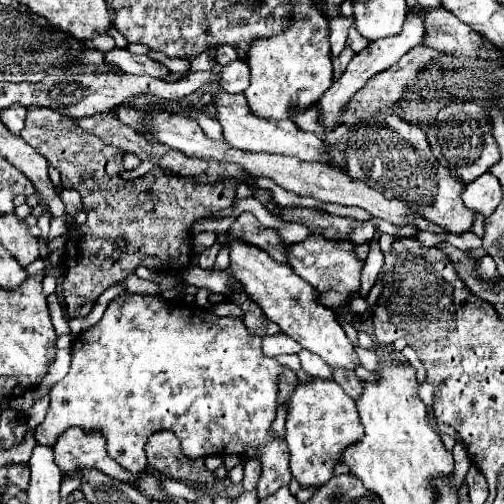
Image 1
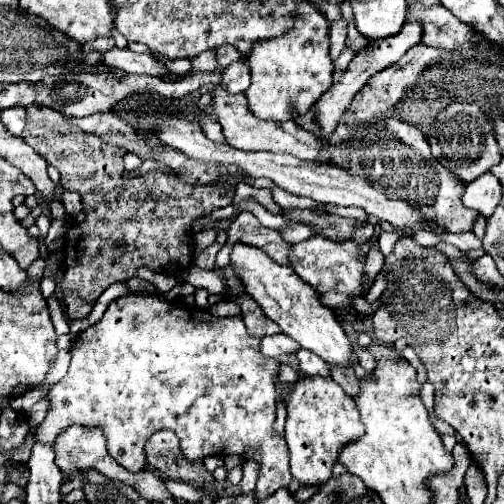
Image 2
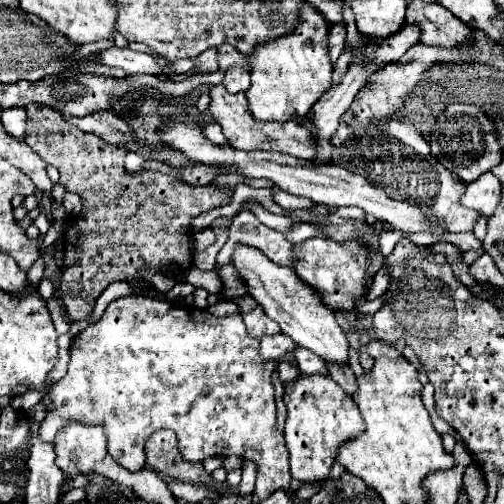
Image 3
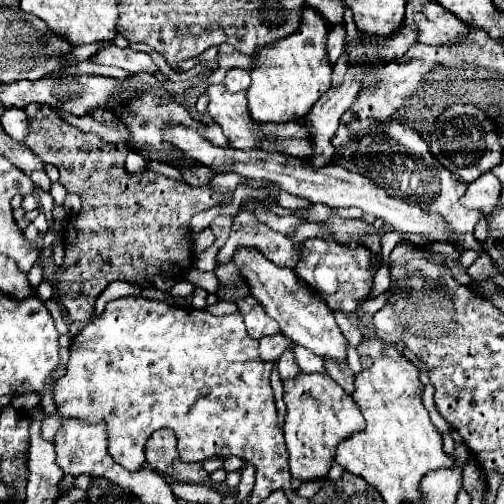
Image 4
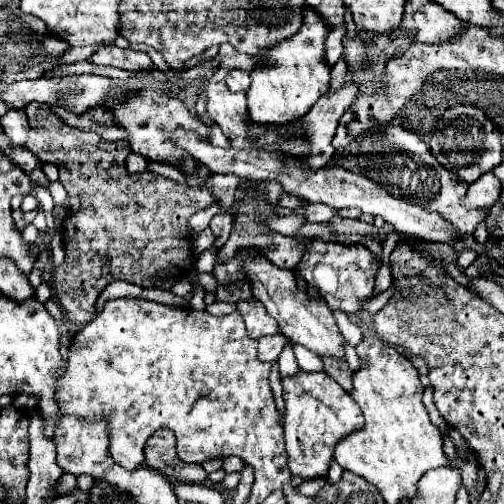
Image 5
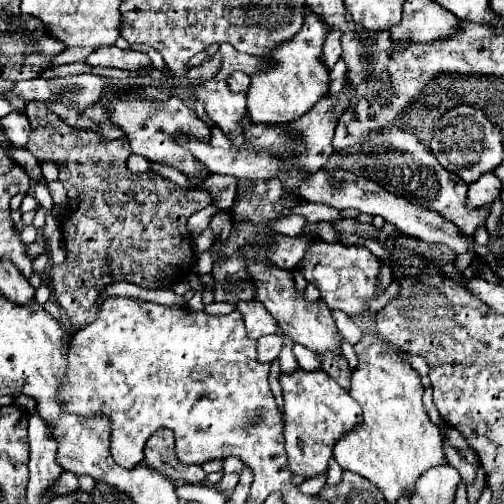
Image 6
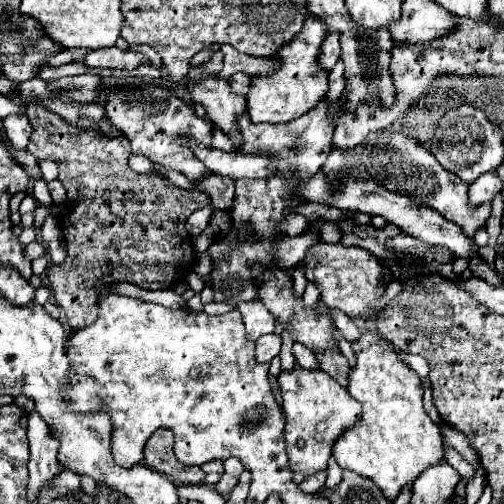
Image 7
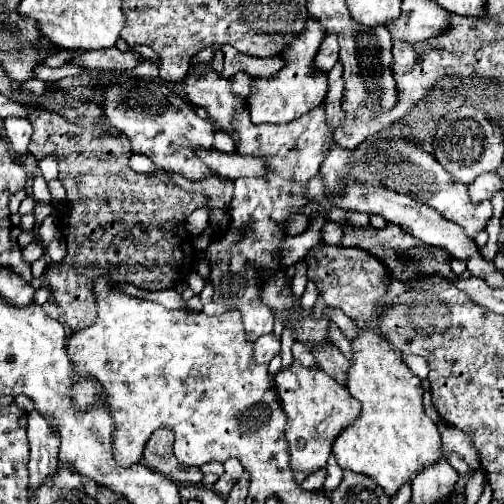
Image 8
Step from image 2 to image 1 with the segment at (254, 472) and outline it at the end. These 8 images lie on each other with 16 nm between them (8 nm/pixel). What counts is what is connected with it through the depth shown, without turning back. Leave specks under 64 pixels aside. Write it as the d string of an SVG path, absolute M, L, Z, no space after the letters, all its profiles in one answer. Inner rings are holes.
M248 460L244 466L244 480L242 480L244 490L254 490L254 486L258 484L258 478L260 478L260 462Z

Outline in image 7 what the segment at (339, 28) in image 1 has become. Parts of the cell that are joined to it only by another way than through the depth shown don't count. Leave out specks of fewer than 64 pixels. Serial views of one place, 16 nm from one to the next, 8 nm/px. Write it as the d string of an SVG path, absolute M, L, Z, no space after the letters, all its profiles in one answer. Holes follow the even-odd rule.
M336 32L328 34L324 44L322 44L322 54L320 54L320 66L326 68L326 70L332 70L332 66L338 62L340 58L340 42L338 42L338 36Z

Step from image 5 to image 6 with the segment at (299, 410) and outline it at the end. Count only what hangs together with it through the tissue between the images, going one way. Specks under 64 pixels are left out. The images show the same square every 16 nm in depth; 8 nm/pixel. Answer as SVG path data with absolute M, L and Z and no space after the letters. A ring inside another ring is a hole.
M298 370L280 376L280 384L284 392L284 436L290 470L304 478L324 474L336 442L362 424L360 404L326 372Z

